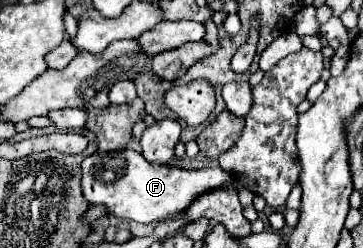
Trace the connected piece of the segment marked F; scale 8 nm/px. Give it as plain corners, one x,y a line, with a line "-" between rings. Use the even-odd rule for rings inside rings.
133,149
95,153
83,161
83,195
91,205
105,205
109,213
121,219
135,219
139,223
153,223
175,213
183,213
199,195
231,187
237,191
239,201
247,207
253,201
251,191
237,179
235,173
223,171
221,167
207,167
197,171
179,169
173,165
149,163
141,153

